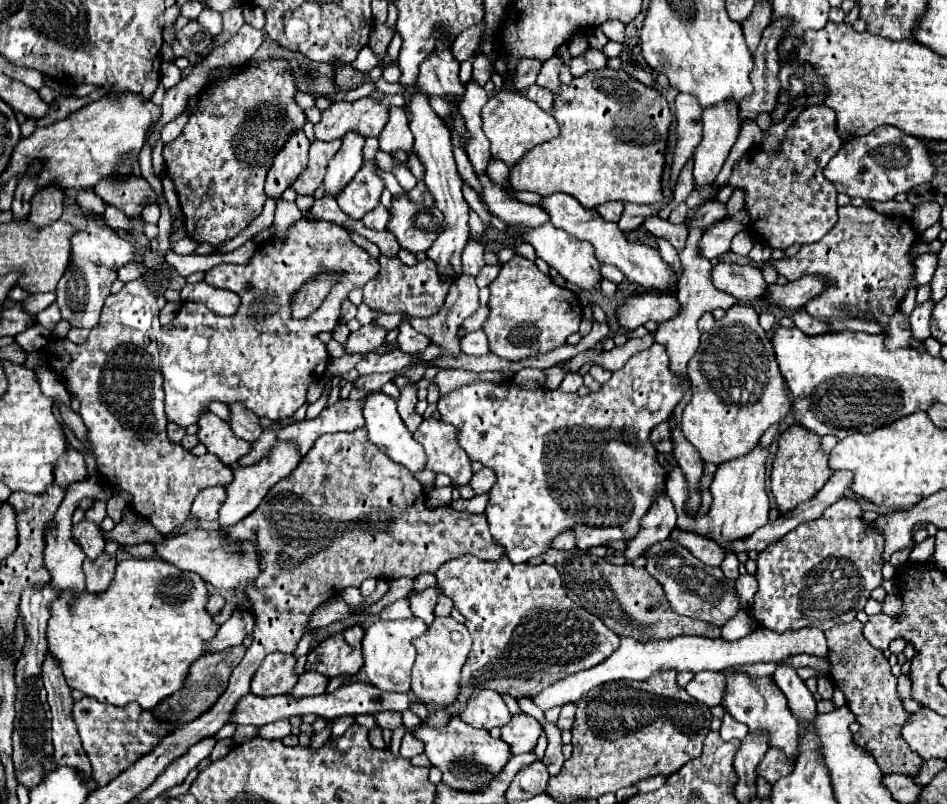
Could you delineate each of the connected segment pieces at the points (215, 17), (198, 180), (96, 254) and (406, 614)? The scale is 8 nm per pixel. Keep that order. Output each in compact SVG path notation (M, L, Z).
M205 9L201 15L199 15L199 19L197 19L203 27L207 27L209 29L209 33L212 35L212 41L215 41L215 37L221 33L221 13L217 13L217 11L213 11L213 9Z
M265 59L241 65L233 75L207 85L199 93L197 107L189 115L181 135L163 147L165 165L175 183L185 215L185 229L193 241L221 245L243 231L251 219L263 211L267 199L263 191L265 175L283 143L293 131L303 129L307 121L303 109L295 103L295 93L297 83L285 59Z
M79 191L77 205L87 219L87 227L77 229L71 235L71 263L57 285L57 303L61 307L63 319L69 319L73 327L91 329L97 325L101 307L111 293L111 285L117 279L117 269L135 261L135 249L131 243L123 241L111 227L97 225L95 215L103 217L105 203L93 191Z
M401 598L391 606L382 609L379 616L384 620L397 620L413 617L413 614L409 607L409 600L407 598Z

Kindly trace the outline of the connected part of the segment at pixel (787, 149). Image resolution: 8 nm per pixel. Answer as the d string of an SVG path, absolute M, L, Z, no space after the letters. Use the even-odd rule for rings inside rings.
M811 105L805 107L797 119L789 125L785 131L785 139L781 147L775 153L765 153L763 149L755 149L753 153L745 153L733 167L733 173L727 181L733 189L745 191L745 209L749 215L749 227L755 237L765 239L773 249L785 251L787 247L799 243L815 243L821 237L825 237L827 231L837 221L837 191L835 187L825 179L823 169L829 163L829 159L841 149L841 141L835 129L835 111L825 105Z

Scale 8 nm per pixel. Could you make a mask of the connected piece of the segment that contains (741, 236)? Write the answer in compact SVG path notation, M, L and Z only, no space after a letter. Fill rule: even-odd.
M746 231L737 233L732 239L730 250L739 255L746 256L753 248L753 240Z

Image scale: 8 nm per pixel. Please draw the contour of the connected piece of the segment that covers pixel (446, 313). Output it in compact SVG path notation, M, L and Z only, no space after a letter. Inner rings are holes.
M459 275L443 303L443 311L439 315L427 317L427 319L409 319L413 329L427 335L431 343L437 343L443 347L445 355L457 355L461 351L457 329L459 325L475 313L479 307L479 289L475 285L475 277L471 275Z

